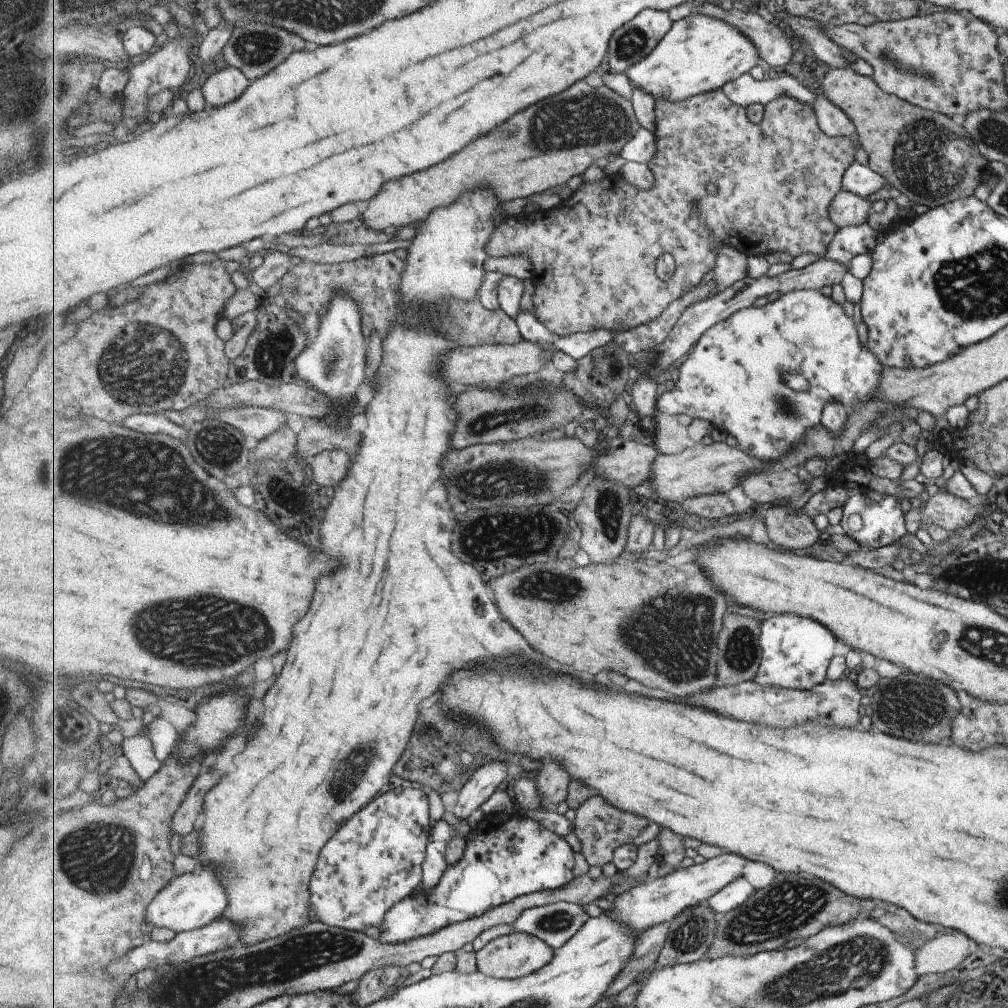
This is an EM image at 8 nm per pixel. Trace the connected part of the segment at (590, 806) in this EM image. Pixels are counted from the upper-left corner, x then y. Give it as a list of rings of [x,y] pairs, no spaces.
[[[592,796],[584,802],[575,813],[574,832],[582,840],[583,855],[589,865],[605,866],[614,859],[614,854],[619,847],[633,842],[647,826],[649,820],[631,812],[623,812],[611,806],[603,796]]]

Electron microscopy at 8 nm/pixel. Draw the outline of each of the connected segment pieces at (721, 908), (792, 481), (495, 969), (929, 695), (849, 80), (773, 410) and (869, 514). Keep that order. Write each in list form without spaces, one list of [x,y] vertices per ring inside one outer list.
[[[743,876],[712,896],[707,901],[707,906],[715,914],[727,914],[745,903],[756,890],[754,885]]]
[[[765,470],[746,477],[740,487],[755,503],[777,502],[803,493],[809,485],[799,478],[797,470]]]
[[[511,933],[488,942],[477,952],[477,970],[498,979],[518,979],[533,974],[546,967],[554,959],[555,949],[538,936],[524,933]]]
[[[897,676],[879,678],[870,697],[870,728],[902,739],[936,745],[947,742],[953,718],[960,709],[957,697],[947,686],[935,684],[923,676]]]
[[[829,68],[812,76],[815,89],[839,107],[854,124],[857,140],[867,153],[868,167],[879,173],[887,184],[897,188],[900,194],[904,194],[911,205],[923,204],[925,208],[932,209],[972,196],[973,190],[980,184],[978,177],[987,168],[988,161],[981,158],[971,135],[968,135],[958,119],[919,108],[896,96],[888,95],[877,88],[872,77],[857,75],[849,68]]]
[[[797,289],[784,295],[777,300],[767,303],[762,307],[749,307],[730,316],[727,320],[719,322],[712,326],[700,339],[699,342],[687,354],[685,360],[681,363],[676,386],[670,391],[661,392],[658,397],[658,413],[677,416],[677,414],[686,414],[692,419],[708,420],[714,427],[725,431],[734,436],[739,442],[738,446],[750,455],[766,461],[778,461],[782,459],[789,451],[792,451],[806,437],[808,430],[821,422],[822,408],[831,401],[837,401],[847,405],[848,408],[854,407],[857,403],[872,399],[876,387],[876,380],[883,368],[878,363],[874,354],[866,346],[859,346],[857,342],[857,330],[853,326],[851,317],[845,316],[837,302],[831,302],[829,298],[821,296],[818,291],[813,289]]]
[[[865,486],[849,494],[847,502],[842,506],[842,516],[838,524],[843,528],[844,534],[859,544],[861,550],[887,546],[906,533],[904,513],[899,502],[899,498],[893,495],[879,494]]]

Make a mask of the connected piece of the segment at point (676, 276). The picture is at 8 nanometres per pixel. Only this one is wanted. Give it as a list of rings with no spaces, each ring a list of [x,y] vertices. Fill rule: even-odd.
[[[719,89],[718,91],[700,94],[678,103],[659,99],[655,106],[655,117],[657,119],[657,130],[655,132],[657,154],[647,163],[651,167],[656,180],[656,185],[652,189],[644,191],[635,185],[631,186],[618,174],[606,177],[603,184],[578,183],[574,187],[573,195],[562,204],[560,210],[553,209],[551,211],[510,217],[498,225],[494,236],[490,240],[488,253],[491,258],[523,254],[532,260],[534,267],[531,280],[536,286],[536,293],[533,299],[534,315],[556,335],[566,337],[575,333],[586,333],[595,329],[607,328],[619,332],[656,321],[659,315],[663,314],[673,301],[681,298],[685,291],[696,287],[705,278],[705,274],[711,268],[715,268],[717,241],[737,247],[747,256],[762,256],[770,252],[779,251],[787,252],[793,257],[805,254],[805,252],[812,252],[821,257],[825,247],[836,233],[837,228],[830,221],[827,207],[829,207],[831,199],[841,190],[842,176],[848,170],[847,166],[850,166],[851,160],[855,156],[855,146],[853,146],[853,142],[848,136],[828,137],[823,134],[817,126],[811,105],[803,104],[803,102],[785,95],[766,104],[763,122],[754,123],[748,116],[745,107],[736,105],[723,89]],[[663,254],[671,254],[676,264],[673,276],[668,281],[657,278],[657,260]]]

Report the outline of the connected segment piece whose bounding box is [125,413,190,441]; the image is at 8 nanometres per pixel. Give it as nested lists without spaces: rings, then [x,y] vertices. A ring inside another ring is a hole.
[[[160,413],[131,416],[131,418],[125,422],[125,426],[129,426],[131,430],[139,430],[139,432],[143,432],[143,434],[159,432],[159,434],[175,437],[180,441],[187,440],[190,431],[190,428],[175,424],[175,422],[171,422],[167,416],[163,416]]]

